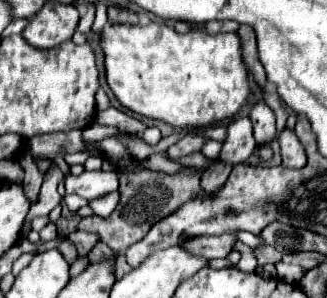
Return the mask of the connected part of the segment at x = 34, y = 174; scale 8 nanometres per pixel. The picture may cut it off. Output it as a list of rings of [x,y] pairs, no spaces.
[[[21,152],[17,160],[19,160],[21,168],[25,170],[23,190],[25,190],[27,198],[29,198],[31,202],[35,202],[35,198],[37,198],[37,194],[39,194],[39,188],[41,188],[41,182],[43,182],[43,172],[37,168],[37,164],[35,164],[33,158],[29,156],[29,152]]]

